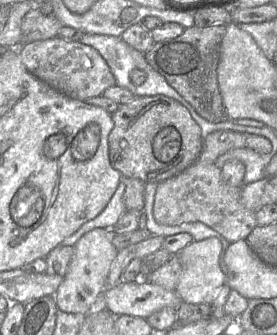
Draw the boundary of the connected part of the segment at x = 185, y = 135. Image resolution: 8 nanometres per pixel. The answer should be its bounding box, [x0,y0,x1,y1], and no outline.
[108,95,203,183]

